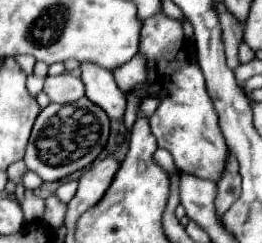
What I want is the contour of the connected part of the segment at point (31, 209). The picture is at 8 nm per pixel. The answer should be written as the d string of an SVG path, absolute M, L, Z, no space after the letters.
M25 191L25 199L21 203L27 221L41 221L45 213L45 199L37 197L33 191Z

